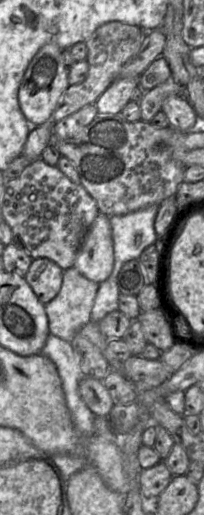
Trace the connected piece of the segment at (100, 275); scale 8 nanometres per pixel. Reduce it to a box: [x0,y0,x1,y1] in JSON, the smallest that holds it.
[73,213,113,284]

